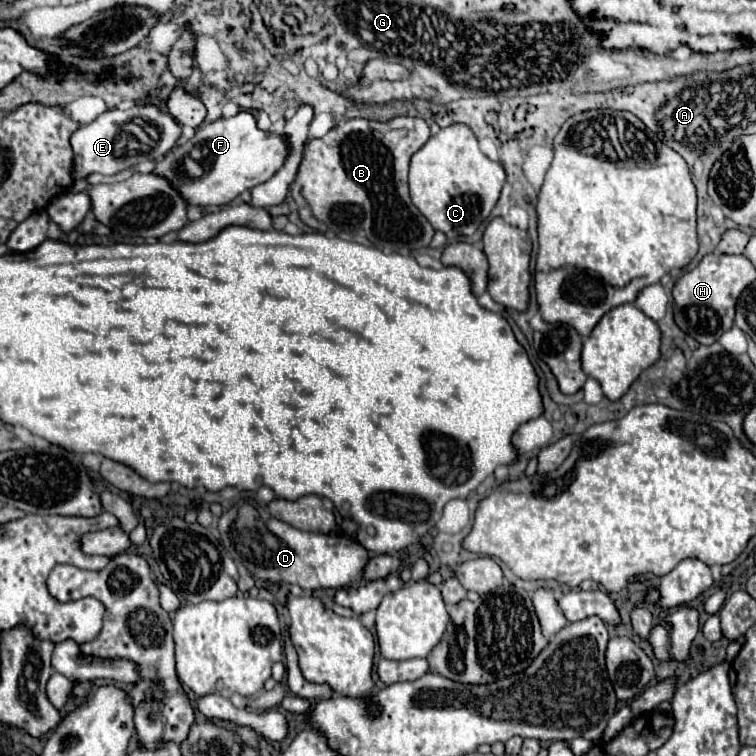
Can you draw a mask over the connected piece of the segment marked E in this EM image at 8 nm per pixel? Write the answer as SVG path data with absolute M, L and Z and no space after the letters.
M134 104L128 110L106 110L94 122L80 126L72 134L70 144L74 148L74 176L84 178L92 172L112 176L144 160L160 160L166 152L176 148L180 136L182 128L178 120L154 104Z

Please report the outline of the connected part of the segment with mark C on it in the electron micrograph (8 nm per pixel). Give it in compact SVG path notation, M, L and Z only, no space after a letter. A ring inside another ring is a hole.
M466 124L440 128L436 136L410 158L410 198L412 204L428 218L434 230L444 232L450 240L472 236L478 226L490 216L506 182L500 162L490 160L480 152L474 132Z

